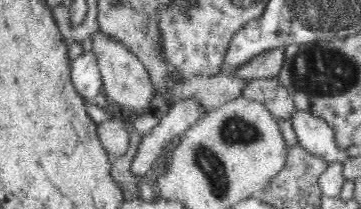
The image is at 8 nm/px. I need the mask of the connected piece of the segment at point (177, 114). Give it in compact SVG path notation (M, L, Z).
M192 99L175 102L159 116L159 124L151 133L143 136L129 165L130 179L147 177L165 148L175 142L175 137L184 133L191 125L204 117L204 109Z

